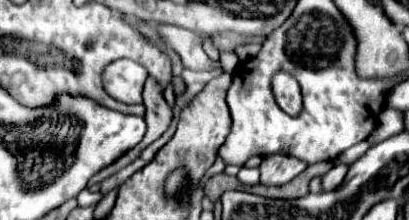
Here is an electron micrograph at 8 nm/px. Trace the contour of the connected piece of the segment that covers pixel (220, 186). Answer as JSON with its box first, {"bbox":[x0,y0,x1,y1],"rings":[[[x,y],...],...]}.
{"bbox":[204,173,244,201],"rings":[[[218,173],[218,175],[214,175],[214,177],[208,179],[204,191],[206,191],[206,197],[208,197],[208,199],[218,201],[224,191],[242,189],[242,187],[244,187],[244,183],[240,183],[236,177],[228,177],[228,175],[224,175],[224,173]]]}

